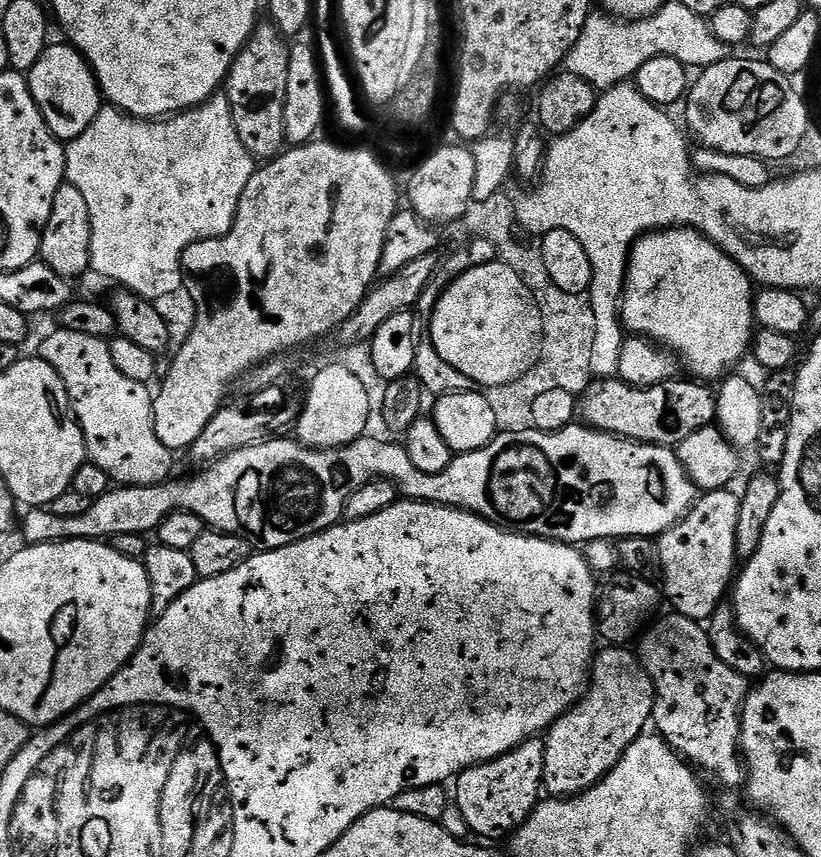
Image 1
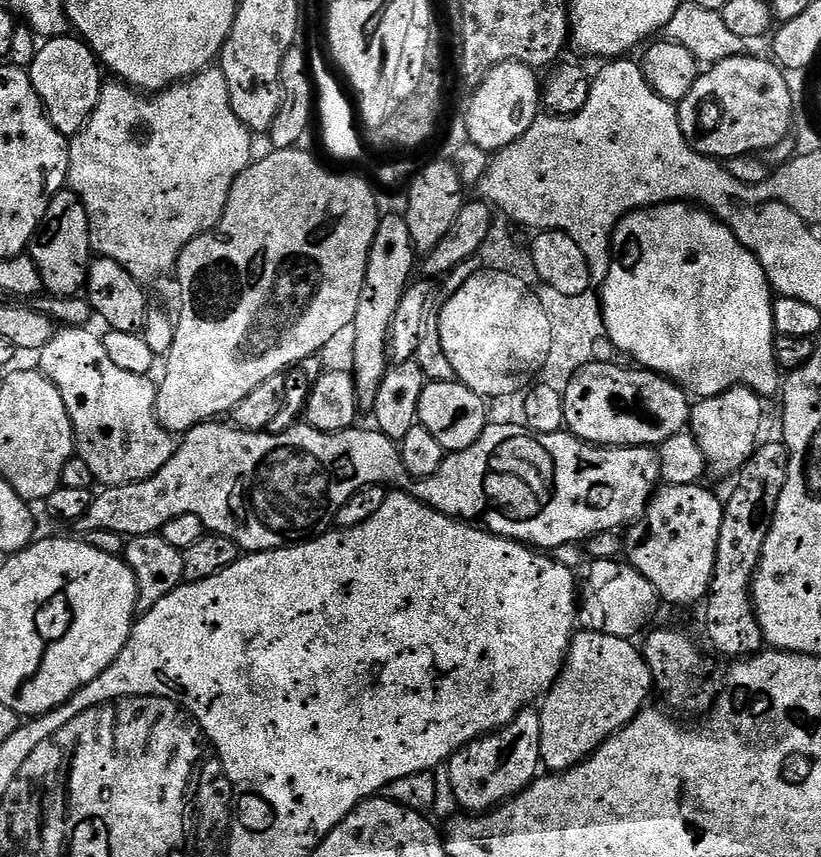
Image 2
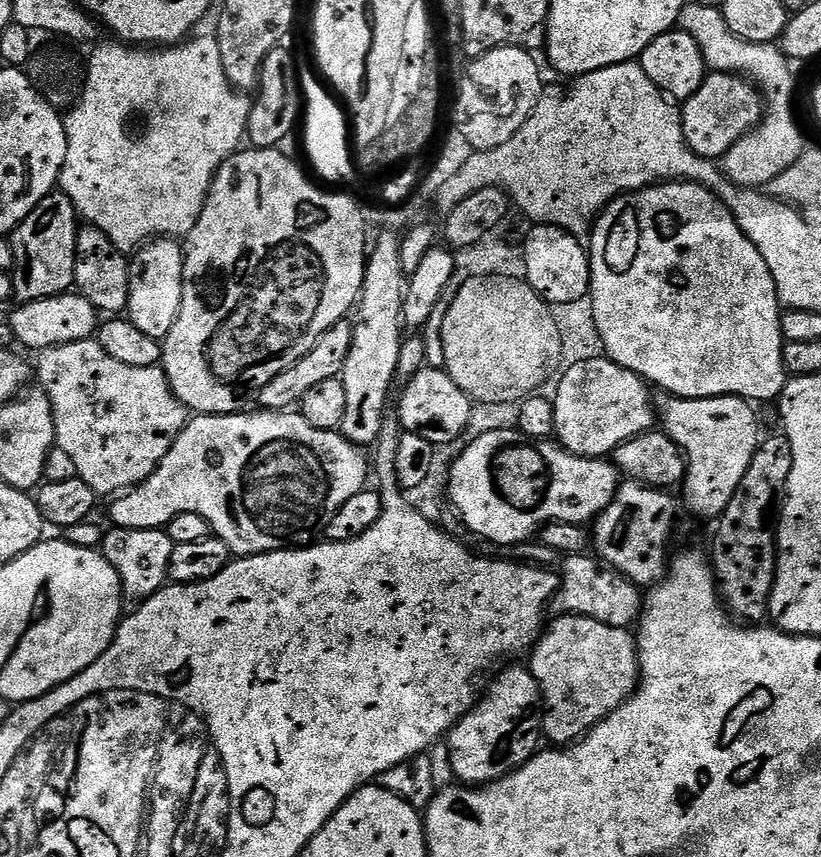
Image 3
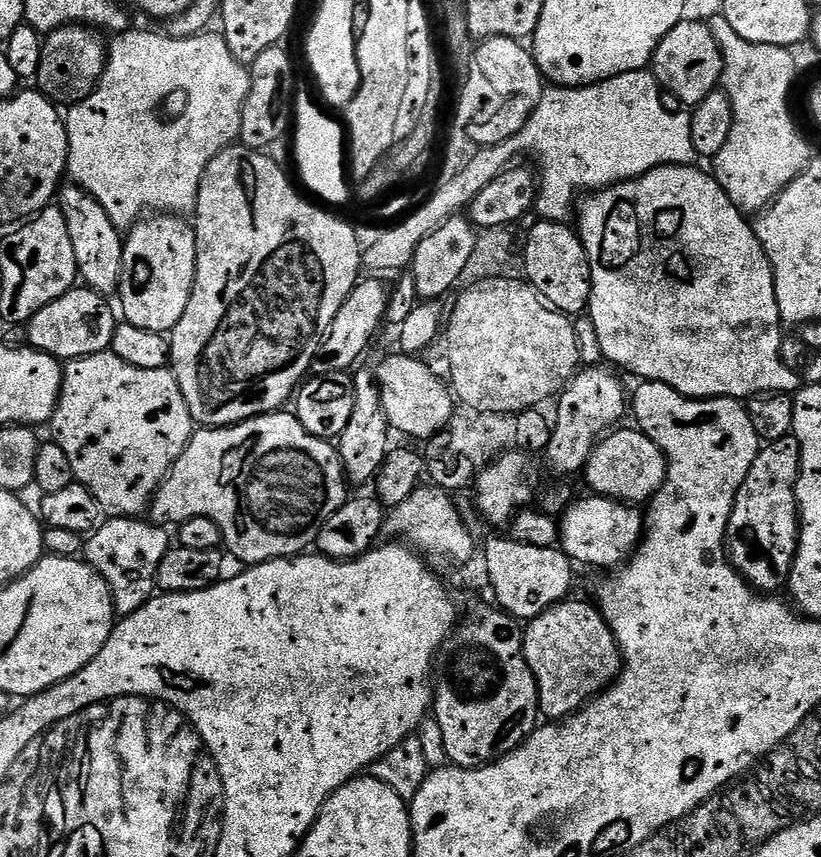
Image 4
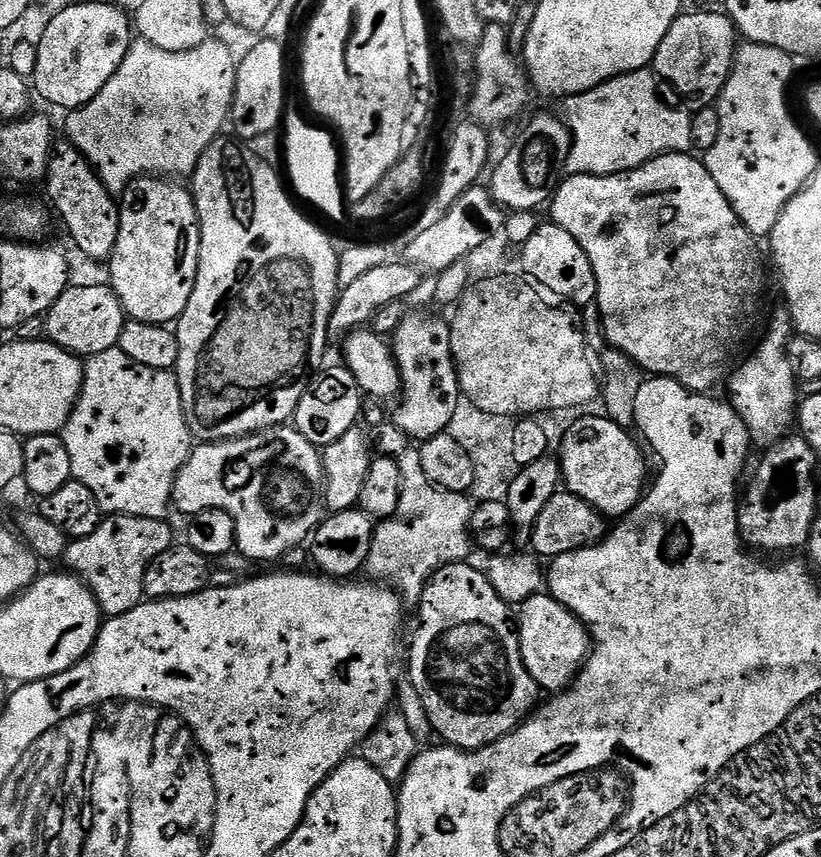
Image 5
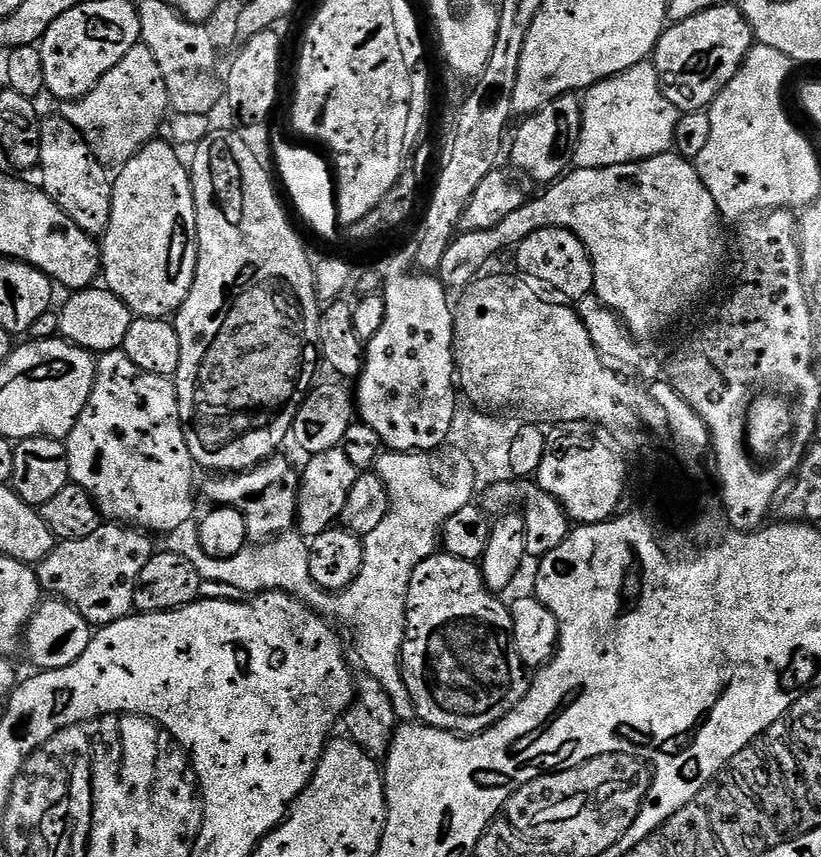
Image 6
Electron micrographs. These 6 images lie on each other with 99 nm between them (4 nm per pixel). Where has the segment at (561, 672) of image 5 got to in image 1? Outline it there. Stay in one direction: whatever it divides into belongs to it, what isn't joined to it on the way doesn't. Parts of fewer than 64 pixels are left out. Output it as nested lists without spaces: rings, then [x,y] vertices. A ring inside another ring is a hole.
[[[604,646],[597,651],[590,673],[590,683],[587,692],[580,697],[579,702],[568,712],[562,714],[553,722],[543,737],[546,750],[546,766],[544,767],[543,787],[552,798],[567,798],[577,796],[580,792],[592,788],[609,770],[626,754],[628,747],[645,735],[647,726],[652,720],[652,711],[656,701],[656,685],[648,677],[639,655],[628,646]]]

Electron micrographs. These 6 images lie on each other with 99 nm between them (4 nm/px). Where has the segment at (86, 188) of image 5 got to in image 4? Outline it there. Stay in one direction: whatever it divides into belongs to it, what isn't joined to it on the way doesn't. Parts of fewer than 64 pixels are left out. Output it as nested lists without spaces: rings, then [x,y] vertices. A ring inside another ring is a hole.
[[[68,182],[59,189],[58,207],[66,218],[66,230],[70,230],[79,279],[95,292],[115,293],[120,287],[120,276],[123,274],[125,237],[121,229],[110,222],[110,214],[102,210],[100,203],[77,184]]]

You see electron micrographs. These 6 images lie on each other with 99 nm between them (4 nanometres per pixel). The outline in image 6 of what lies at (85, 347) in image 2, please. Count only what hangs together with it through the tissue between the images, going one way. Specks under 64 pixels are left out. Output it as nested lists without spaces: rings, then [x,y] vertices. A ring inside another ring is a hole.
[[[123,349],[103,353],[96,362],[95,382],[92,384],[90,398],[86,402],[86,406],[82,410],[82,414],[78,418],[78,422],[74,426],[74,430],[66,441],[68,449],[68,479],[71,483],[82,486],[92,495],[92,500],[99,509],[101,517],[108,522],[123,523],[127,527],[134,527],[138,530],[157,534],[162,532],[166,536],[174,533],[183,523],[192,520],[194,513],[194,494],[192,488],[194,486],[194,470],[196,471],[196,463],[189,452],[189,447],[184,441],[184,427],[180,424],[180,411],[177,404],[177,392],[175,383],[164,376],[155,376],[149,372],[141,372],[134,362]]]

